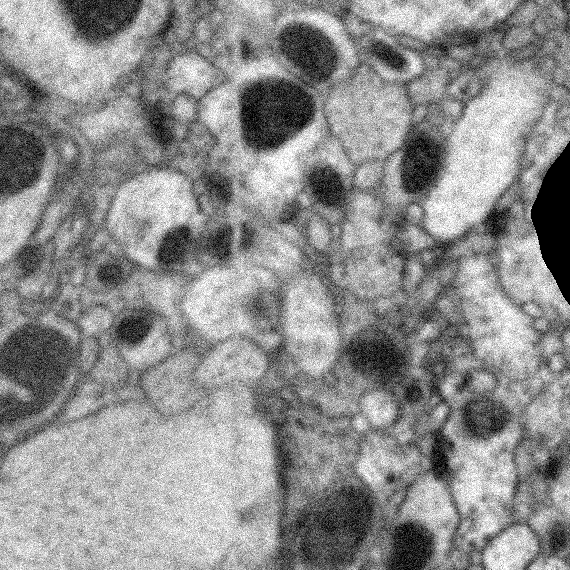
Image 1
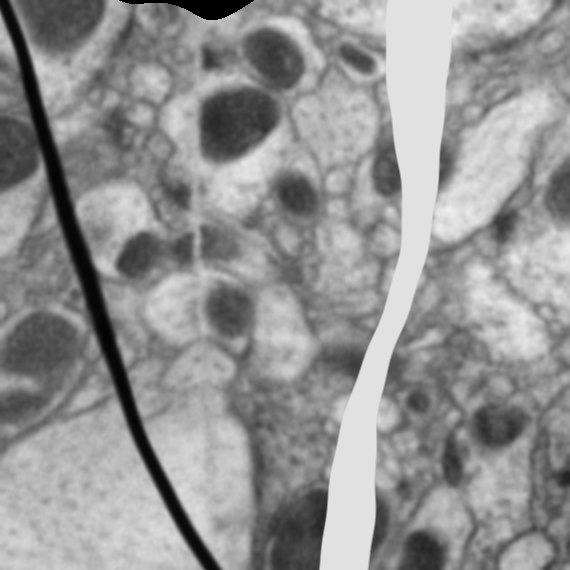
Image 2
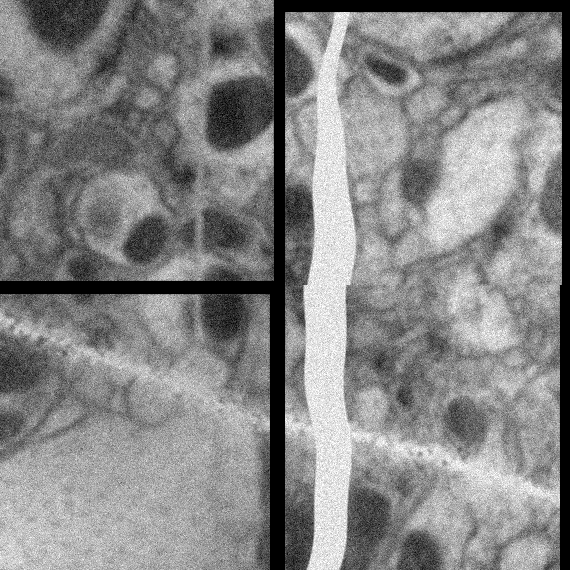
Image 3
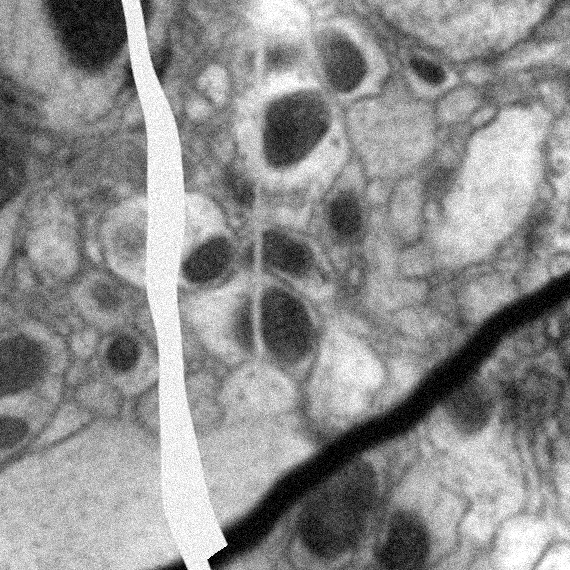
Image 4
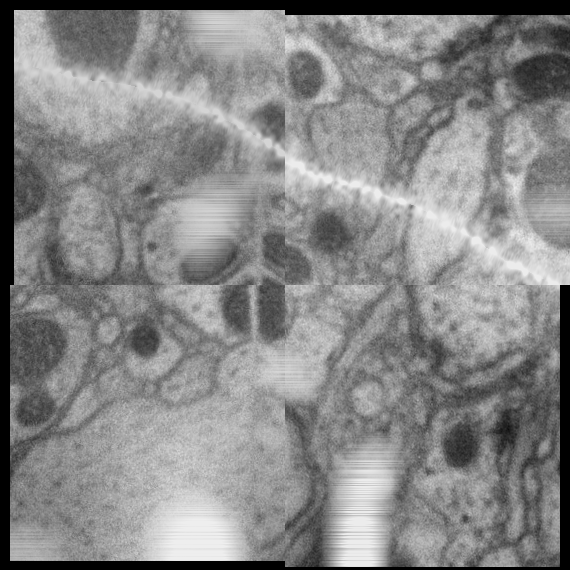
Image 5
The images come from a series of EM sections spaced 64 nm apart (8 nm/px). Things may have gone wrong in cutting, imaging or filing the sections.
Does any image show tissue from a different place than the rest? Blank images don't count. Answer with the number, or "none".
none

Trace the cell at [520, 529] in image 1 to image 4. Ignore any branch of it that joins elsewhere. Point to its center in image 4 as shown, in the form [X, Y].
[521, 544]

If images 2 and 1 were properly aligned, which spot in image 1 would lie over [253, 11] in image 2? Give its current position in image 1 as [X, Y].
[288, 6]

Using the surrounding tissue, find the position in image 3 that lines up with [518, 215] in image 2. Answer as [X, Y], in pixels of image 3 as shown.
[515, 222]

